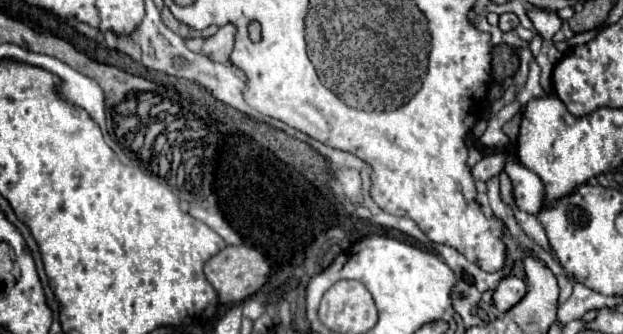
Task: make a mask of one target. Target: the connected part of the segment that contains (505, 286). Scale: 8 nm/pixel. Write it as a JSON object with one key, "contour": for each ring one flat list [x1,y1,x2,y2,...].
{"contour":[[506,276,494,290,494,306,500,312,508,312,526,296,526,282,516,276]]}

